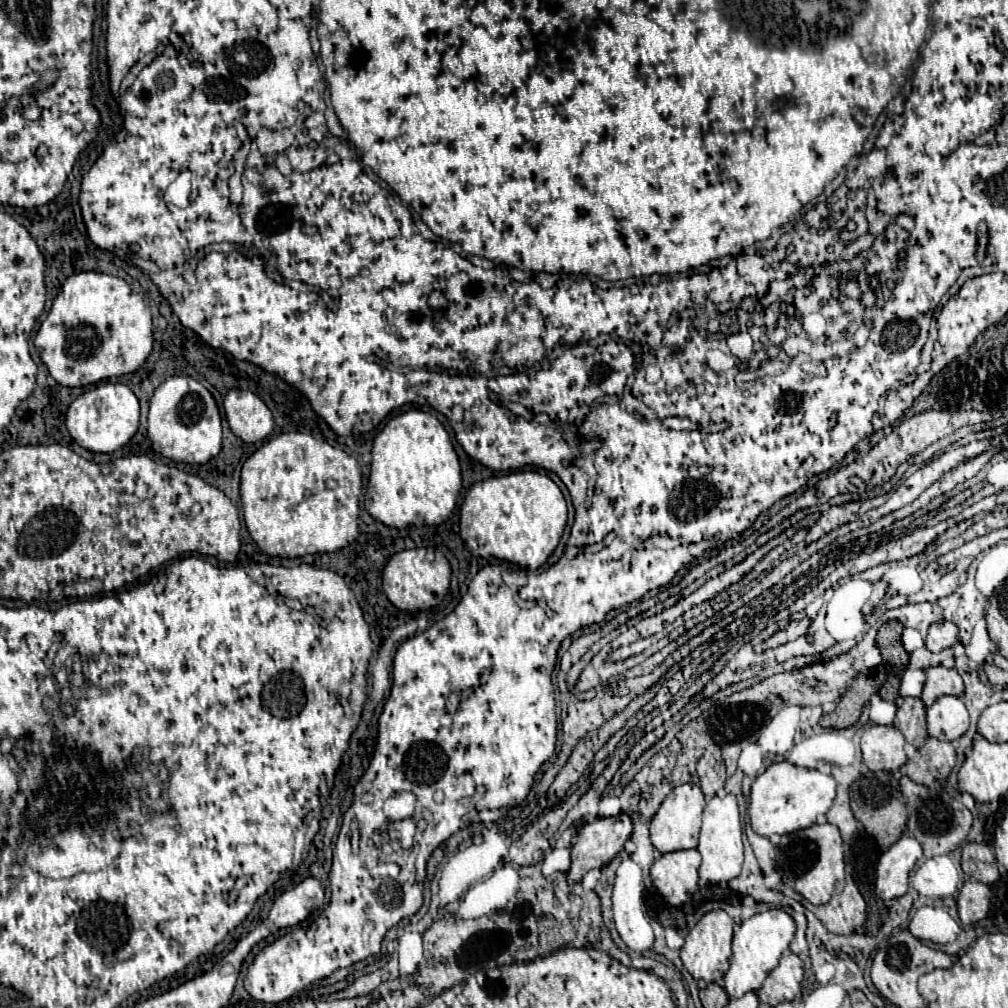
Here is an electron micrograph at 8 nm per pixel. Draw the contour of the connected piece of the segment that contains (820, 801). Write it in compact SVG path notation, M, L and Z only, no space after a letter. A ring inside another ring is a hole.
M787 761L775 763L767 767L751 785L749 797L749 817L755 833L763 837L771 837L773 833L785 835L793 831L801 831L817 823L819 815L825 815L831 809L835 799L835 779L831 775L795 767Z

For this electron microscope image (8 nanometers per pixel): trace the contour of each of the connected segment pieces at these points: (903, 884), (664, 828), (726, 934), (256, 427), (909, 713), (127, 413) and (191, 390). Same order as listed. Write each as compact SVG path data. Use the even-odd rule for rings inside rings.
M901 835L881 857L877 865L875 893L881 899L895 899L907 893L909 871L923 855L917 839Z
M685 783L675 787L665 801L661 803L657 815L651 819L651 843L659 853L669 853L669 851L681 851L681 849L695 849L697 847L697 837L701 829L701 813L705 809L705 797L701 787L695 783Z
M721 909L709 911L697 921L697 925L685 937L685 945L681 947L681 961L695 981L703 979L707 983L713 983L713 981L721 983L723 975L729 969L731 939L733 939L733 919L725 911Z
M231 389L223 401L231 431L245 443L263 441L273 431L273 415L251 391Z
M903 697L897 701L897 715L893 725L903 733L905 741L913 747L921 747L927 739L925 705L917 697Z
M101 383L91 391L79 395L67 409L65 419L71 437L93 453L113 453L123 447L139 427L139 401L123 383Z
M169 377L151 397L147 435L157 453L181 463L207 463L221 451L221 415L213 395L193 377Z

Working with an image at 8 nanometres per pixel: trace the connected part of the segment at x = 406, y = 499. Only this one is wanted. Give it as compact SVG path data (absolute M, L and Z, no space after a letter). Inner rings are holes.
M411 409L383 427L373 441L371 475L365 493L365 511L389 525L439 525L453 513L461 491L461 467L451 437L431 413Z

